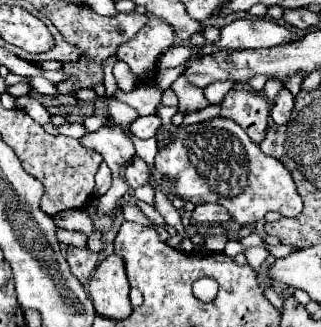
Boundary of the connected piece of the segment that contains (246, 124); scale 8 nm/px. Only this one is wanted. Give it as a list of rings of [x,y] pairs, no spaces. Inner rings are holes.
[[[236,89],[236,97],[226,97],[222,101],[222,117],[234,119],[254,143],[260,143],[266,135],[268,113],[270,103],[254,91]]]

